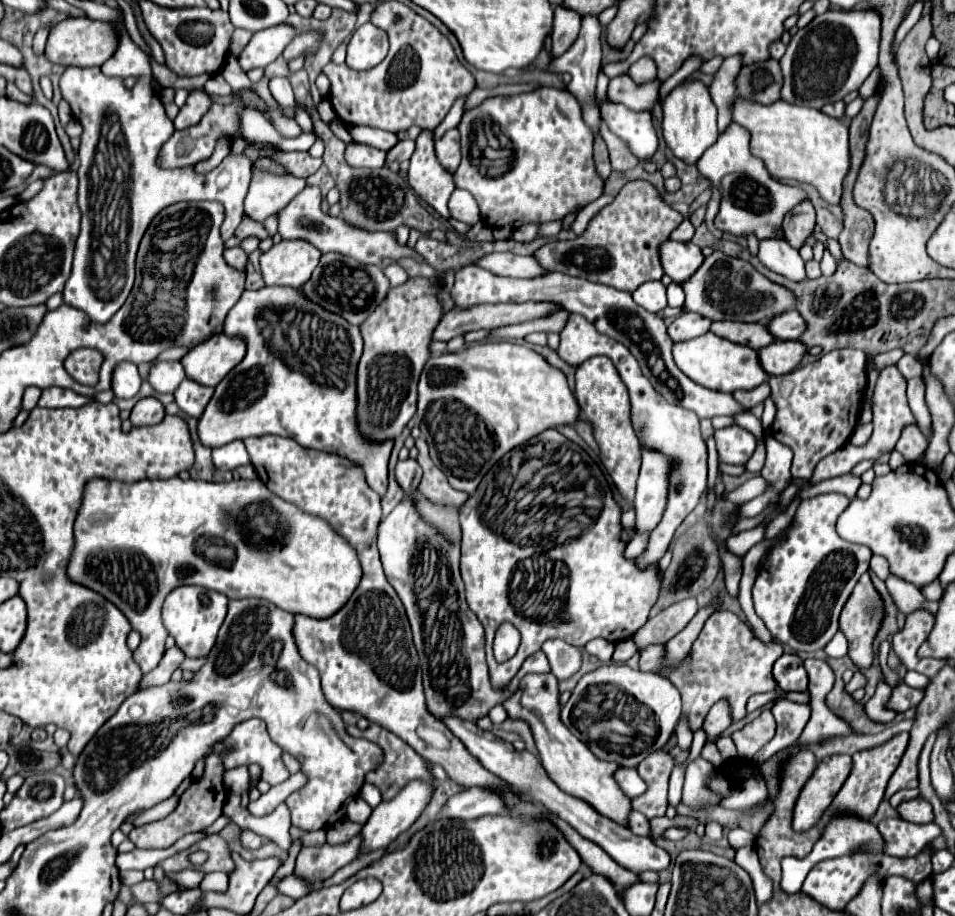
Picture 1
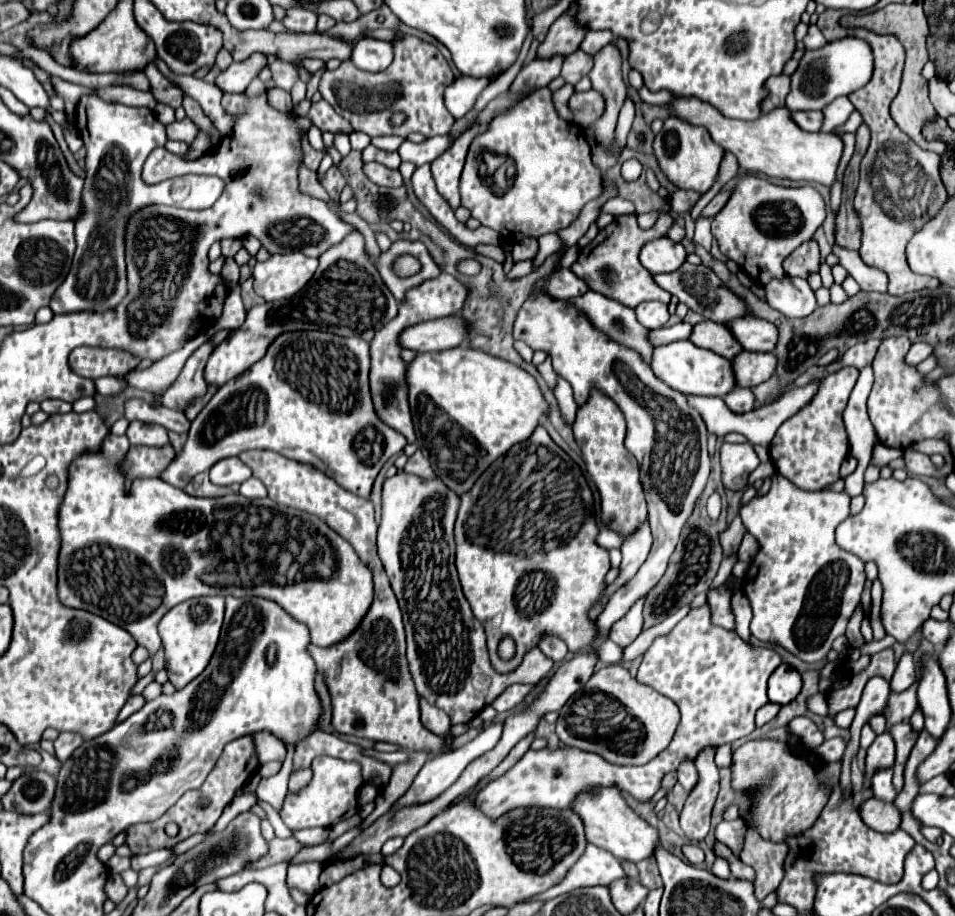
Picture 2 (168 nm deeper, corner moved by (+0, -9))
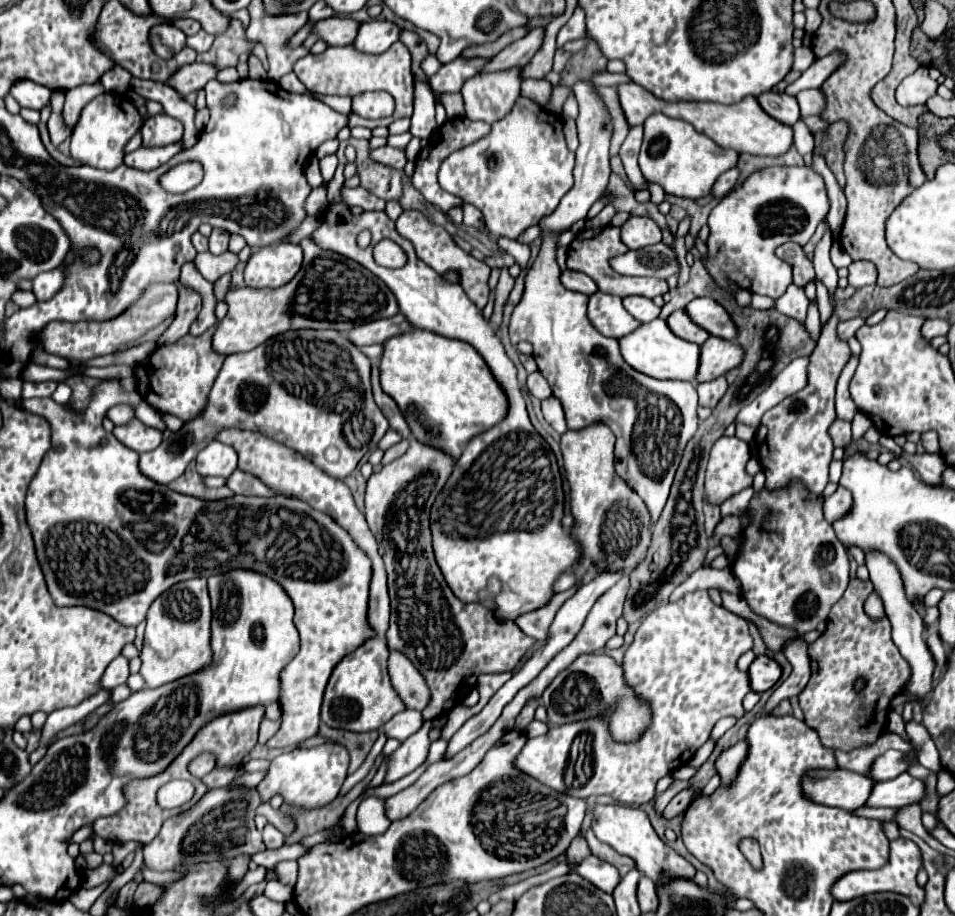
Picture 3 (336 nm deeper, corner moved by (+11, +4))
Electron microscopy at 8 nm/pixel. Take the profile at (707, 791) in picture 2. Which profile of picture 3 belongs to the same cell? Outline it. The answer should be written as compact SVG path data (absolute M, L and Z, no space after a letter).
M686 789L686 791L678 793L678 795L668 803L668 807L664 809L662 817L664 817L664 819L672 819L674 815L678 815L678 813L686 811L686 809L688 809L688 805L690 805L690 801L692 801L692 795L694 795L694 791L692 791L692 789Z

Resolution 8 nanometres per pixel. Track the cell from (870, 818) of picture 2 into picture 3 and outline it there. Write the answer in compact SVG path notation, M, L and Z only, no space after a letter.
M812 769L802 777L802 791L818 805L856 811L866 805L872 781L848 769Z

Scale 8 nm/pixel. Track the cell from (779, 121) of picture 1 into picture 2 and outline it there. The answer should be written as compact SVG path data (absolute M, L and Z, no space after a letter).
M679 98L669 102L673 112L697 126L705 126L711 138L733 152L743 170L753 170L767 174L771 178L787 178L795 182L815 182L831 188L837 180L837 166L843 154L843 140L835 132L805 132L801 130L787 108L775 108L757 120L733 120L717 114L707 102L697 102L697 98Z

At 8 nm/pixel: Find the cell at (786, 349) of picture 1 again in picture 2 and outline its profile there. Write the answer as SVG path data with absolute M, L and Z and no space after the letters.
M747 352L733 358L733 370L737 378L737 386L753 388L761 382L767 382L773 376L773 370L777 370L777 358L773 358L773 352Z

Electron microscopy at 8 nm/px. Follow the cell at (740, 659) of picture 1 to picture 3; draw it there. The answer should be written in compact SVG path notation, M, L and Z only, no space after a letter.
M708 591L684 593L678 601L666 603L654 609L638 627L632 645L624 653L624 681L634 689L638 699L646 699L652 709L652 721L638 741L618 743L610 737L608 717L614 713L614 705L602 713L602 717L592 717L590 721L574 721L574 725L550 727L546 735L530 739L516 759L516 767L540 783L552 787L554 791L566 793L570 797L586 799L590 795L610 795L622 805L642 805L654 799L656 783L660 777L672 769L686 765L696 749L706 743L712 727L718 719L734 715L740 719L744 715L742 697L750 691L748 673L736 669L736 661L742 653L752 649L752 637L748 623L734 613L712 603Z

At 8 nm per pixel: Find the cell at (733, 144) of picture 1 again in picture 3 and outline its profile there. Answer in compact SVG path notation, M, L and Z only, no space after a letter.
M768 167L756 171L712 209L708 217L708 253L702 263L714 283L732 297L730 285L778 299L792 283L792 269L774 255L776 247L786 241L806 245L816 227L826 221L828 209L824 179L812 167Z

